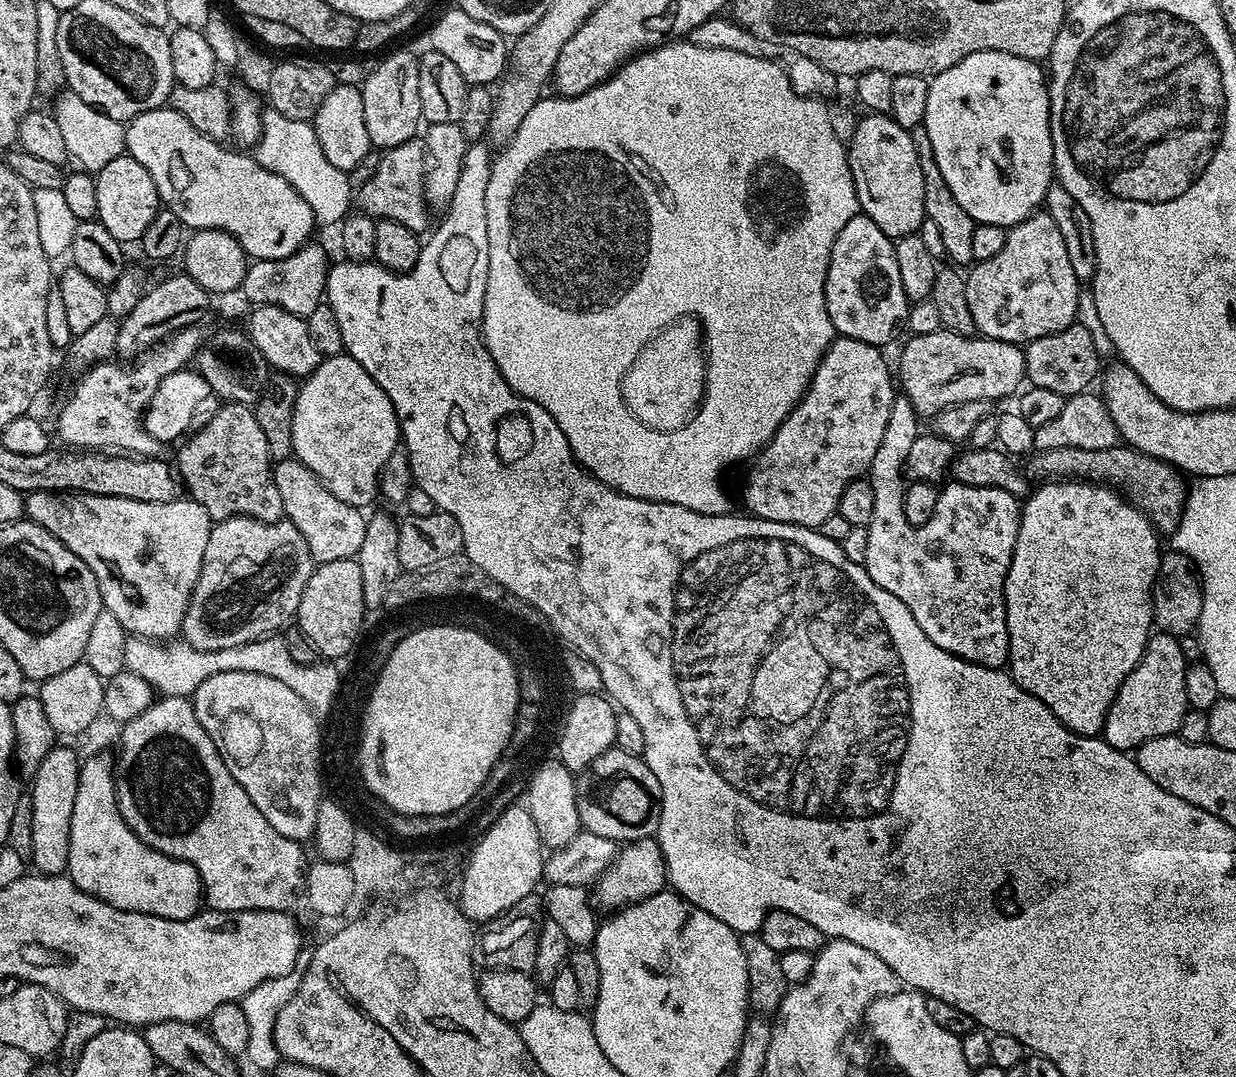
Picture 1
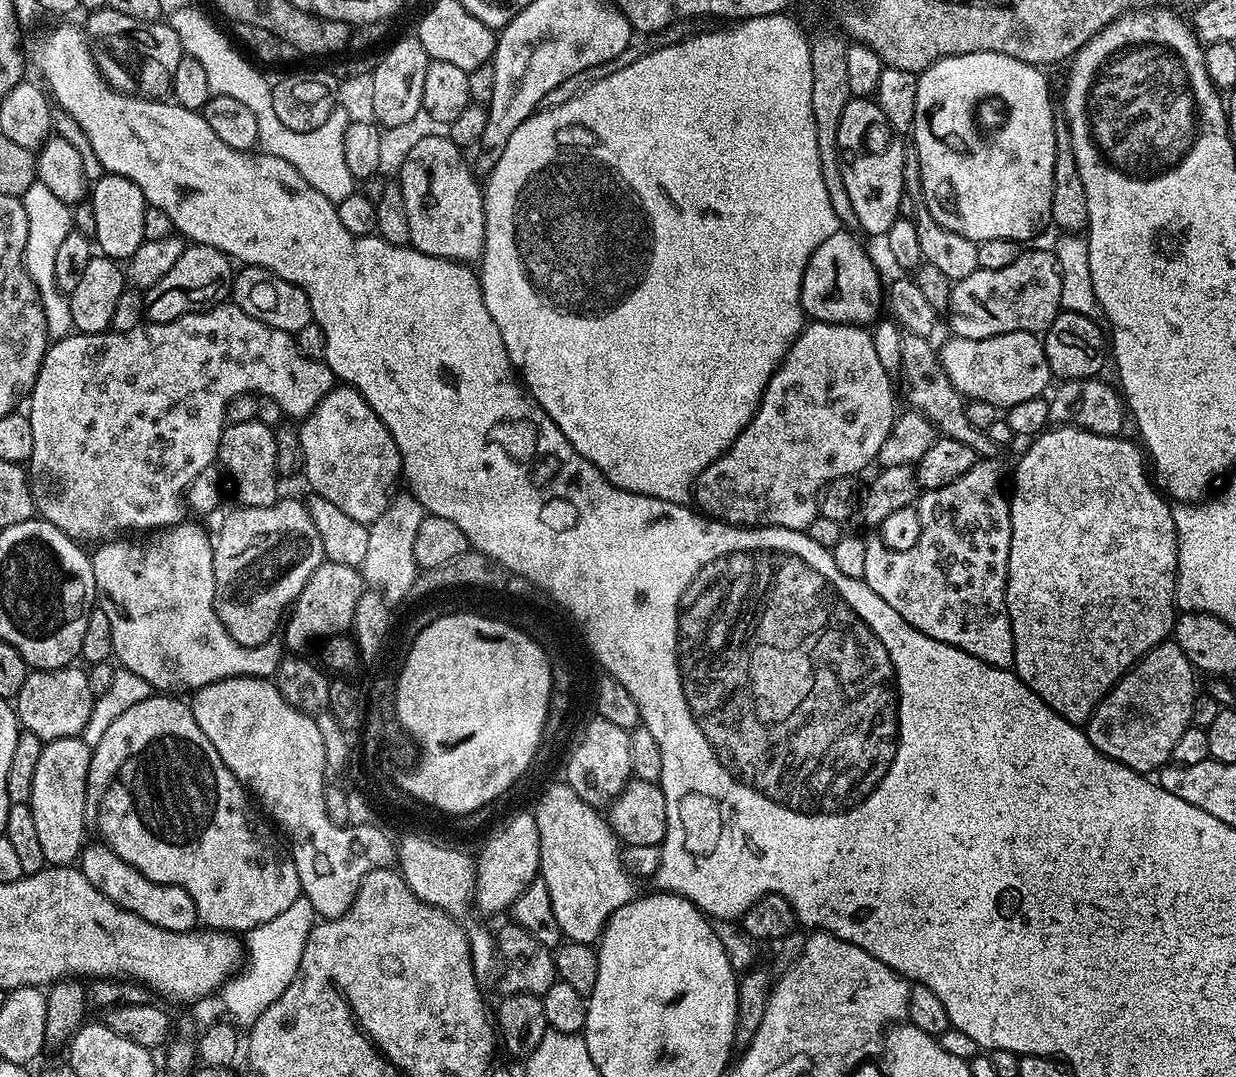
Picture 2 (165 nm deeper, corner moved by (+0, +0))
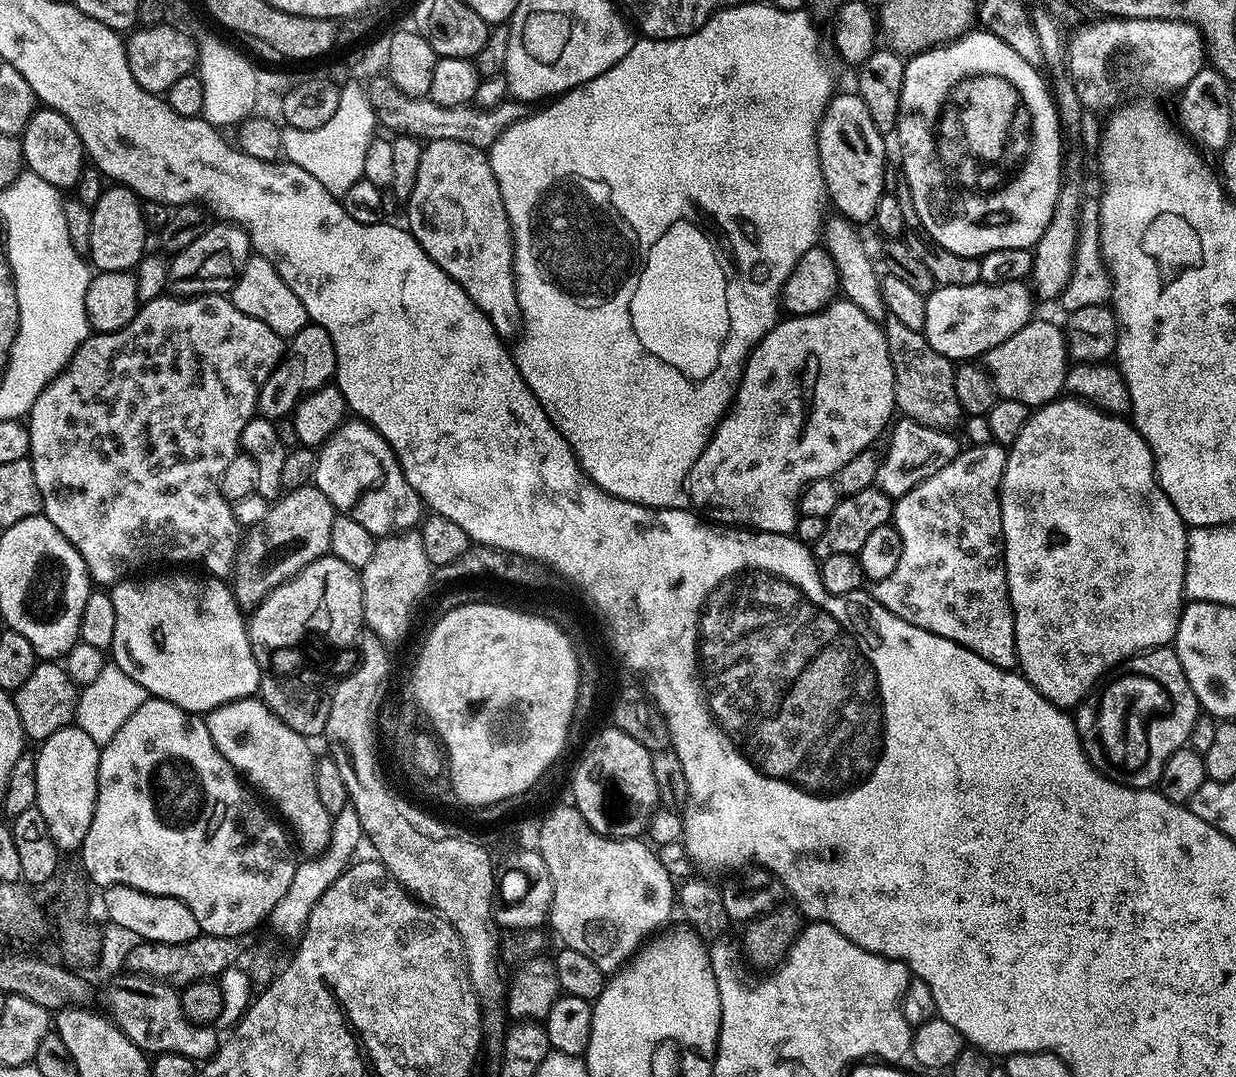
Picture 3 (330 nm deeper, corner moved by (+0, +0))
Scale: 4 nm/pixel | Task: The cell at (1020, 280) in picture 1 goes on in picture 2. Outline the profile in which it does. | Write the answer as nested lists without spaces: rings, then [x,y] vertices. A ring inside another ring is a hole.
[[[1021,251],[1010,266],[1002,270],[979,268],[970,278],[955,281],[946,319],[952,323],[952,336],[971,340],[994,338],[1011,332],[1043,333],[1062,311],[1062,278],[1056,257],[1051,251]]]

